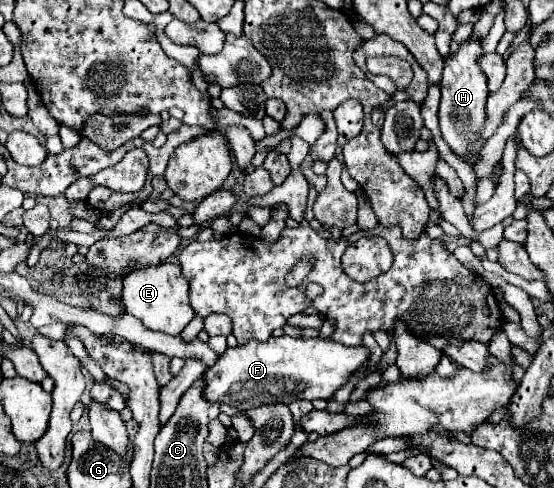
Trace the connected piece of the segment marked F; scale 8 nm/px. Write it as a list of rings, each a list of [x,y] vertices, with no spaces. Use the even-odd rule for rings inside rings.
[[[269,338],[267,342],[251,340],[243,346],[227,348],[219,360],[203,372],[203,398],[219,400],[241,412],[263,404],[291,404],[295,400],[329,400],[351,374],[363,366],[369,356],[365,346],[343,346],[329,338]]]

